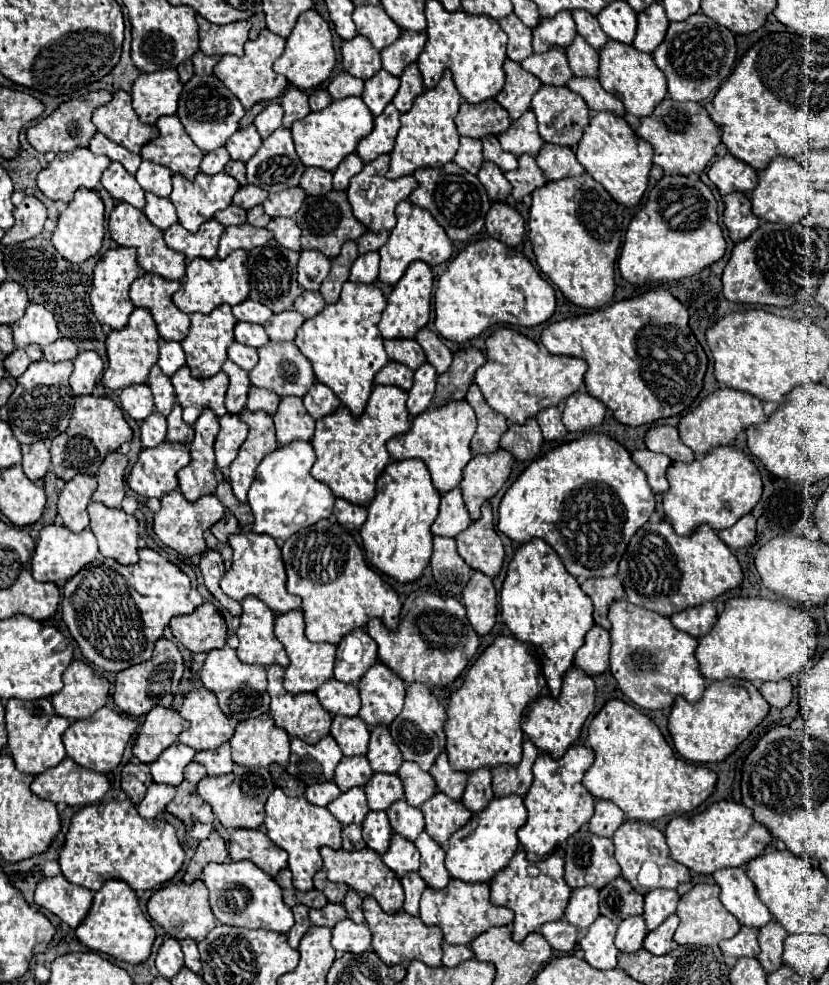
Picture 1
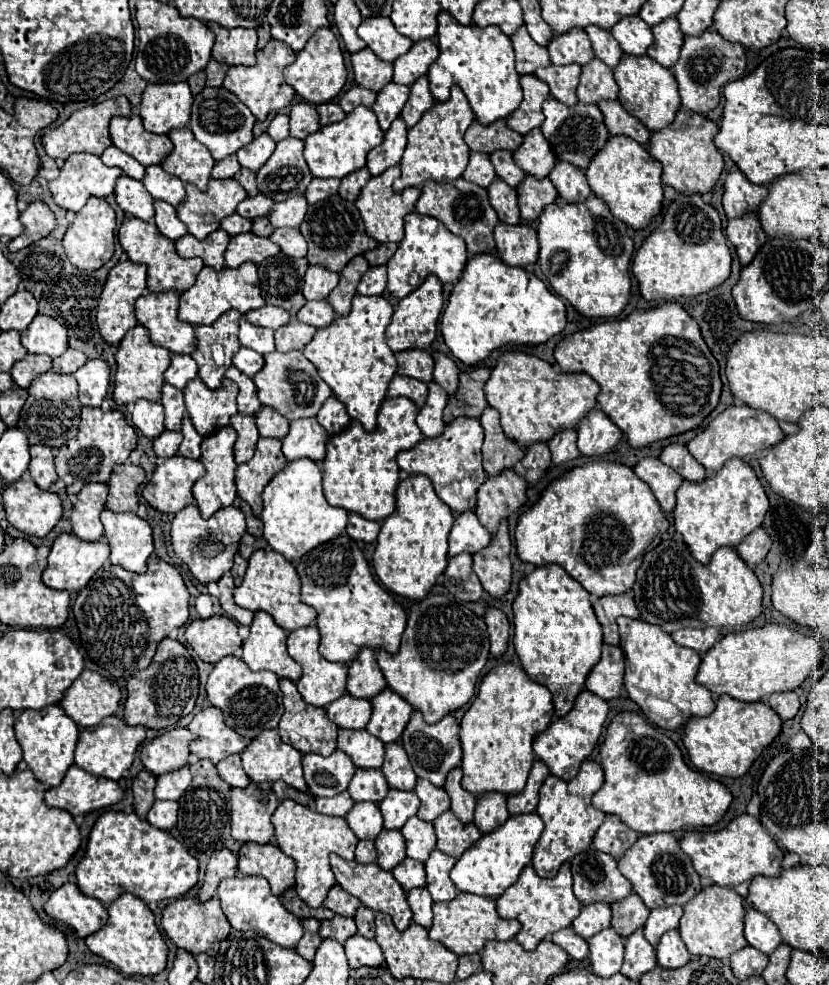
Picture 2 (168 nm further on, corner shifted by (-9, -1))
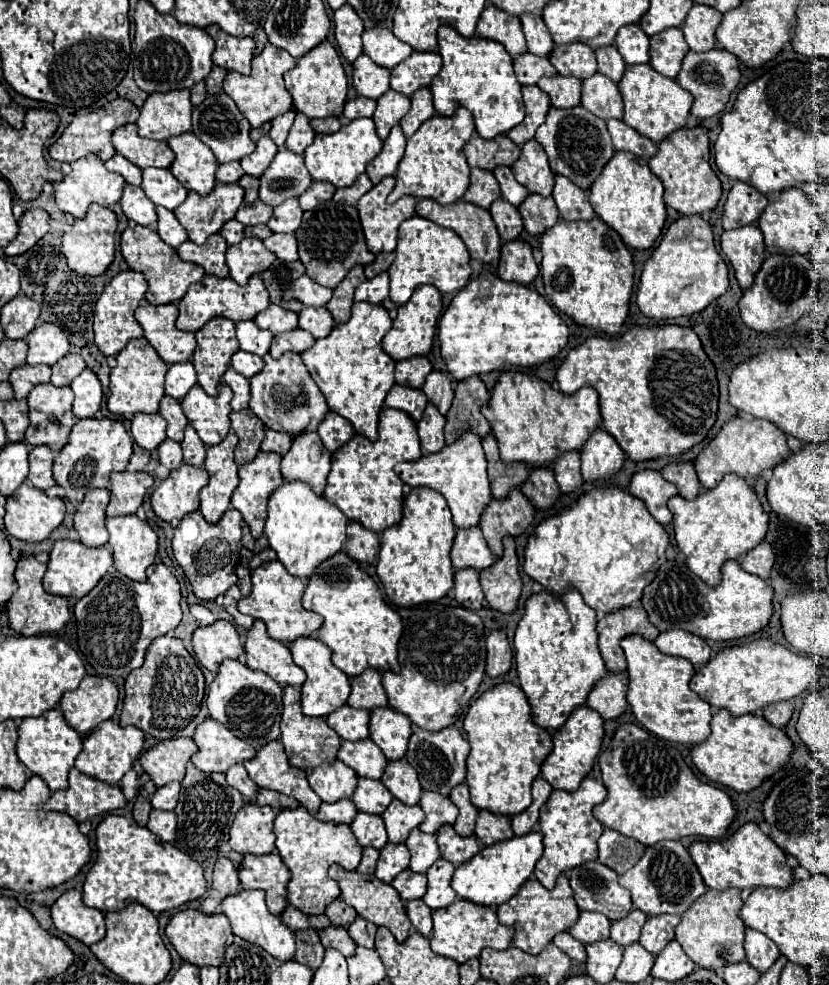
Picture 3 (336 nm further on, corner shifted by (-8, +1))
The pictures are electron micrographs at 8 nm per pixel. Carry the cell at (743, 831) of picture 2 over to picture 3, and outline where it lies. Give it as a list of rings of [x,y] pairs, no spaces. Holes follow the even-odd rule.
[[[745,823],[741,825],[741,829],[737,829],[731,837],[723,839],[723,841],[693,841],[691,847],[689,847],[689,853],[705,881],[707,887],[711,889],[717,889],[717,891],[725,891],[725,889],[731,889],[731,887],[737,887],[737,889],[753,889],[753,887],[759,887],[759,885],[765,885],[765,887],[789,887],[789,883],[793,881],[793,869],[789,867],[787,863],[787,855],[785,851],[781,851],[769,835],[765,835],[755,823]]]

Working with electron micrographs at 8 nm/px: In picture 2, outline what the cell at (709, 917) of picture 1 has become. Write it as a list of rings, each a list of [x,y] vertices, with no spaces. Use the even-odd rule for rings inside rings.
[[[710,885],[684,905],[684,915],[680,919],[678,933],[692,955],[696,957],[706,955],[724,961],[732,953],[748,945],[744,939],[744,915],[746,915],[744,899],[732,887]]]

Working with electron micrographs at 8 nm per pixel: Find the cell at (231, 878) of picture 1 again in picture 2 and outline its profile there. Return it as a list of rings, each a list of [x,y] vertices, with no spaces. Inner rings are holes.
[[[236,875],[232,879],[224,879],[218,887],[218,899],[222,903],[224,915],[228,917],[230,925],[238,931],[256,931],[258,935],[270,939],[272,943],[278,943],[280,947],[294,949],[296,943],[302,937],[302,921],[288,913],[280,899],[272,895],[270,885],[262,877],[242,877]]]

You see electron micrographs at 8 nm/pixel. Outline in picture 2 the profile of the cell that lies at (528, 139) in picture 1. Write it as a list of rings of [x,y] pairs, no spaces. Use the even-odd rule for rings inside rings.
[[[540,129],[530,131],[524,137],[524,143],[512,153],[512,157],[514,157],[514,163],[526,175],[532,175],[536,179],[548,177],[548,173],[552,171],[552,167],[556,163],[556,157],[554,157],[554,153],[552,153],[550,145],[546,143]]]

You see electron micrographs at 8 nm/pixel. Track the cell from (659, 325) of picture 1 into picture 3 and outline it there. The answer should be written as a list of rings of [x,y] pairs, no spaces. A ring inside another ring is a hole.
[[[663,323],[663,325],[633,325],[629,327],[625,333],[615,335],[615,337],[589,337],[585,343],[573,347],[567,357],[563,359],[561,367],[557,369],[557,381],[559,381],[559,389],[565,393],[575,393],[579,387],[583,385],[591,385],[597,389],[599,393],[599,405],[601,405],[601,417],[603,417],[603,429],[609,431],[615,441],[619,443],[619,447],[627,453],[629,459],[633,461],[645,461],[645,459],[657,459],[657,457],[665,457],[665,455],[677,455],[683,453],[687,449],[691,449],[695,443],[703,441],[707,431],[713,427],[715,419],[717,419],[717,399],[719,399],[719,389],[717,389],[717,377],[715,377],[715,365],[709,361],[709,357],[705,355],[701,341],[697,337],[697,333],[693,333],[691,327],[681,327],[681,325],[673,325],[673,323]]]

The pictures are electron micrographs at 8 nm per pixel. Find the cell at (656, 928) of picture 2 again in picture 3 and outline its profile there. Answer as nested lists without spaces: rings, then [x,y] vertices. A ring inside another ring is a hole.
[[[657,915],[649,917],[647,923],[641,929],[639,943],[657,955],[673,937],[675,937],[675,927],[679,923],[679,915]]]

